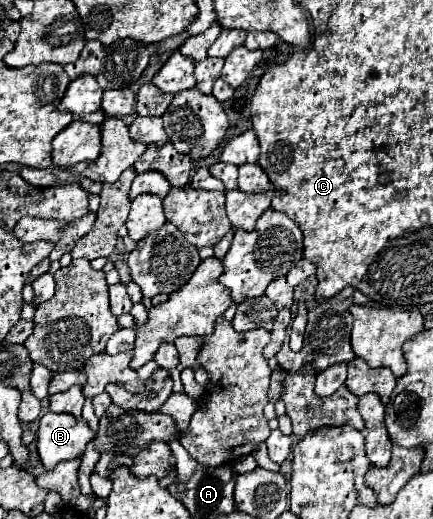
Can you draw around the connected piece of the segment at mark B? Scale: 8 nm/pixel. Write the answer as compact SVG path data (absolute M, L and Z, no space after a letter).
M48 411L36 431L36 447L40 461L46 469L54 469L56 463L80 457L86 443L94 437L86 421L74 419L74 415L62 415Z

